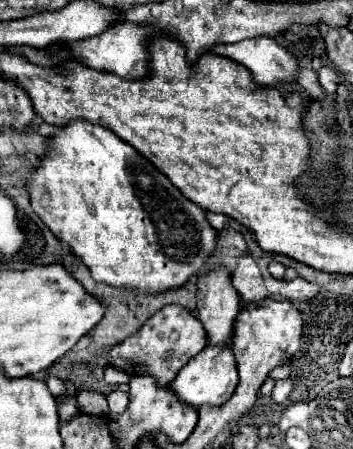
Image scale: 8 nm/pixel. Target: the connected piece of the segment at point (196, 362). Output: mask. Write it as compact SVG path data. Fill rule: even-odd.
M209 344L179 370L179 374L171 382L171 390L181 400L189 402L193 408L199 408L203 404L219 406L219 404L225 404L231 398L237 382L239 382L237 364L235 364L235 356L233 356L231 348L221 348L221 344L215 344L215 346Z

